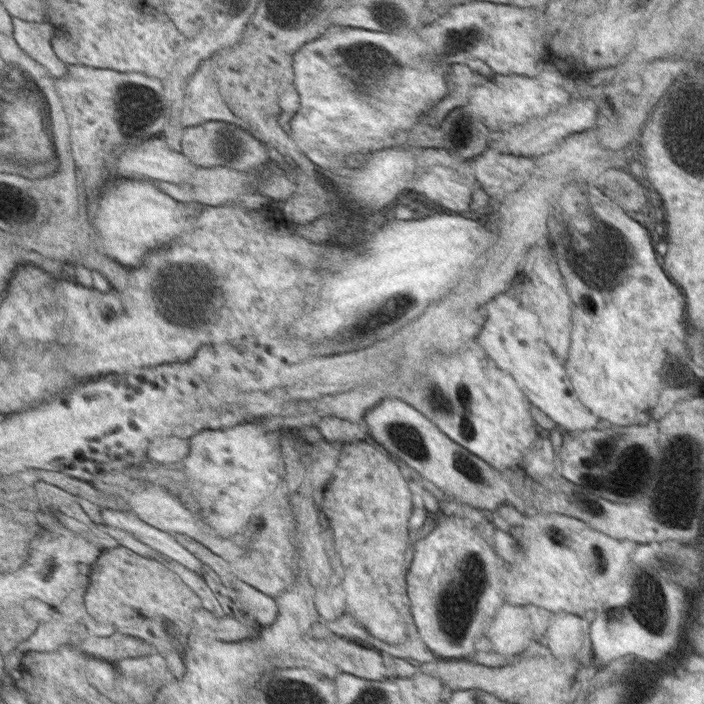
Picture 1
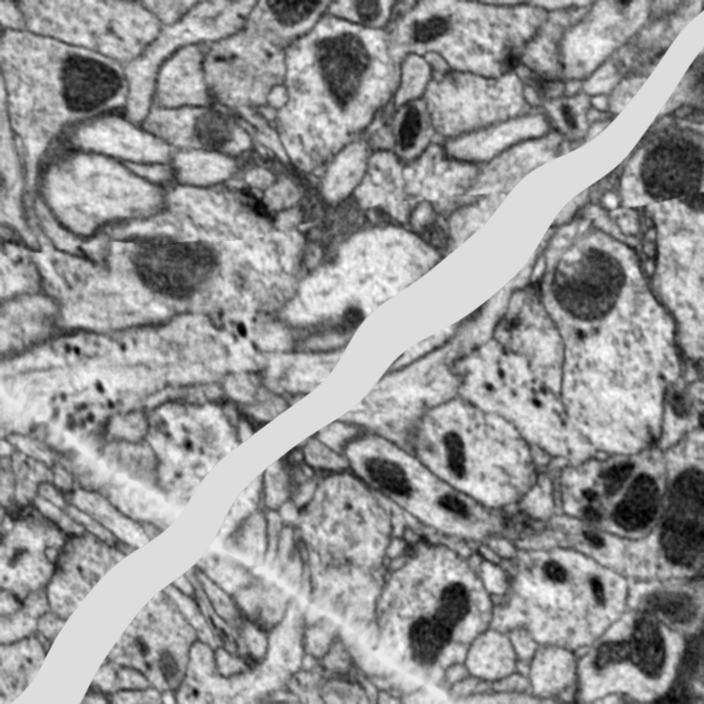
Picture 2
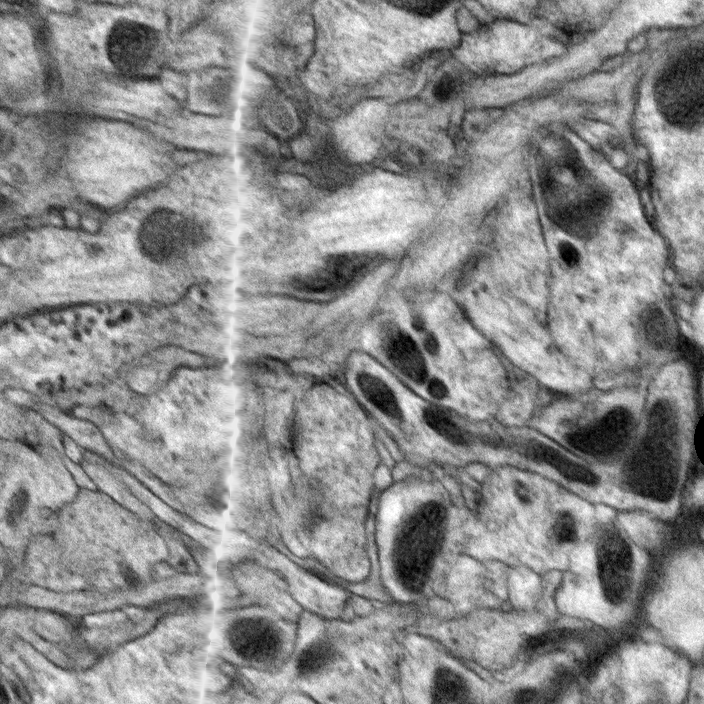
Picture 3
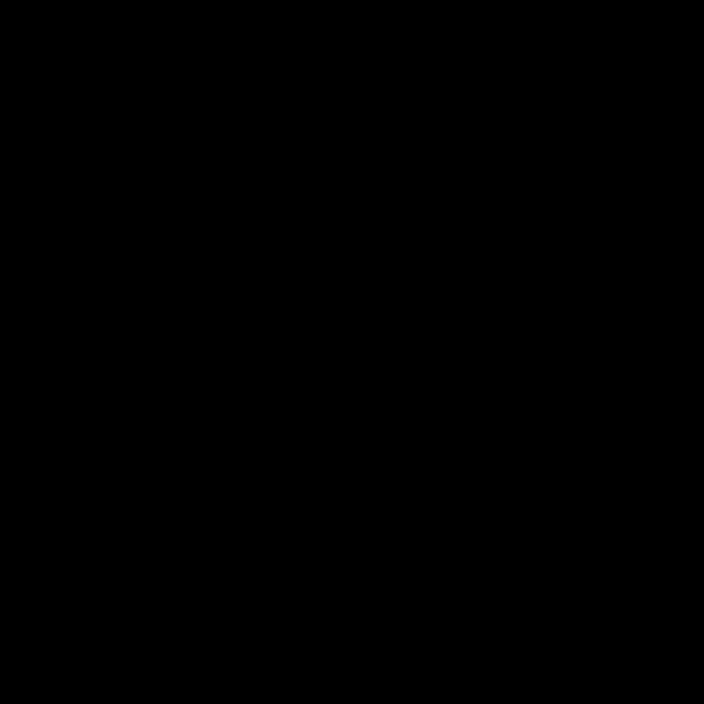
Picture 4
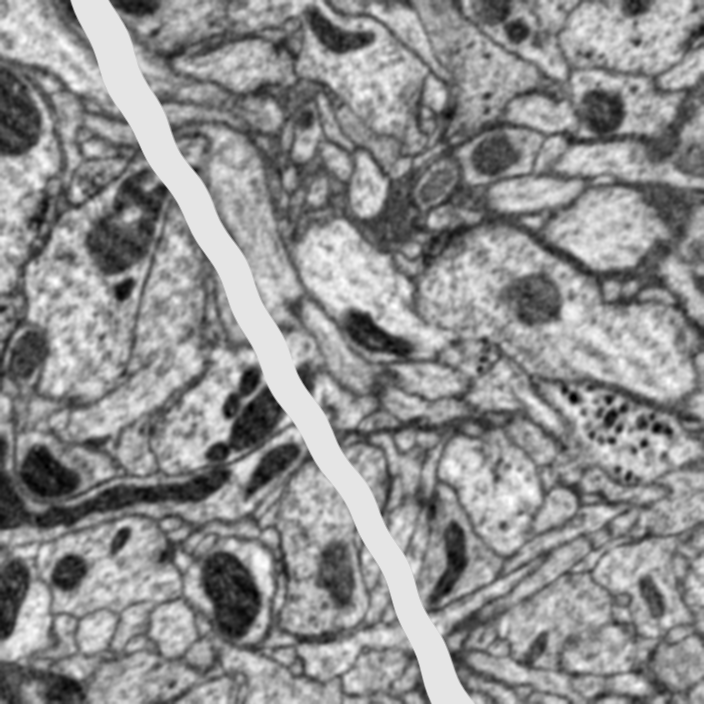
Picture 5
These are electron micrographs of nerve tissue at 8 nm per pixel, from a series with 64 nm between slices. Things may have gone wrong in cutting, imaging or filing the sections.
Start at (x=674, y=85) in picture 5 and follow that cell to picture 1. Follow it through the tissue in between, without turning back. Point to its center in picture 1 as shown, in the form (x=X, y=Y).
(x=38, y=38)

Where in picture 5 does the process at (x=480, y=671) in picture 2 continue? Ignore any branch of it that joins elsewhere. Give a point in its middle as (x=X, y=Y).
(x=170, y=624)

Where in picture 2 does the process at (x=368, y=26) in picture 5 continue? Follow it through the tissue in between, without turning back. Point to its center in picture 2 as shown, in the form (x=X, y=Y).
(x=337, y=77)

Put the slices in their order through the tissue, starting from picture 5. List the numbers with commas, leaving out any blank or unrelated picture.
5, 3, 1, 2

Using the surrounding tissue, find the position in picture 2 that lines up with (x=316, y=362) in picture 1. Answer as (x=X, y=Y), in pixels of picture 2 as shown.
(x=278, y=353)

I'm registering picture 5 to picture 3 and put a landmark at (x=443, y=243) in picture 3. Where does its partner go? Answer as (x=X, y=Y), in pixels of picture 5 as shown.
(x=266, y=283)

